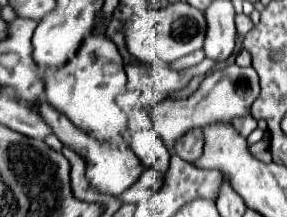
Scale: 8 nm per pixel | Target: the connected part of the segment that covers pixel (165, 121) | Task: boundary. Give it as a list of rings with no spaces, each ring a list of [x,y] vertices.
[[[225,65],[217,71],[213,71],[211,75],[205,77],[205,81],[201,83],[201,87],[189,95],[187,99],[177,99],[177,101],[163,101],[161,105],[157,105],[157,115],[151,119],[151,127],[161,135],[161,139],[165,141],[167,149],[171,153],[175,141],[185,135],[189,129],[193,127],[205,127],[211,123],[229,123],[233,117],[241,117],[247,115],[251,109],[251,103],[255,101],[255,97],[259,95],[259,77],[257,71],[253,67],[239,67],[239,65]]]

